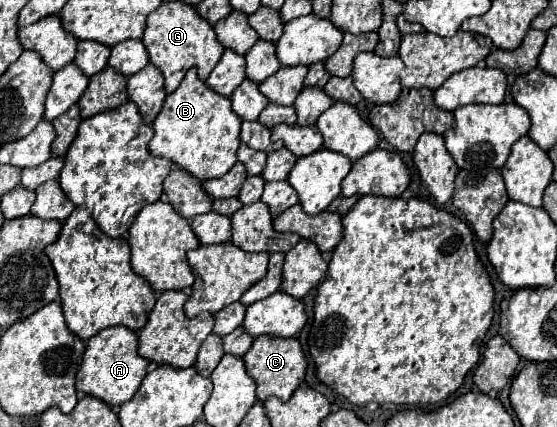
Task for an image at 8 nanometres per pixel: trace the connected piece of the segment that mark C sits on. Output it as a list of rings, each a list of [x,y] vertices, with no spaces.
[[[272,335],[256,337],[250,351],[244,355],[244,361],[246,361],[248,375],[258,385],[256,395],[260,401],[266,401],[270,395],[274,395],[282,401],[288,401],[292,397],[292,393],[296,391],[296,387],[304,381],[306,367],[308,367],[306,355],[296,337],[272,337]]]

